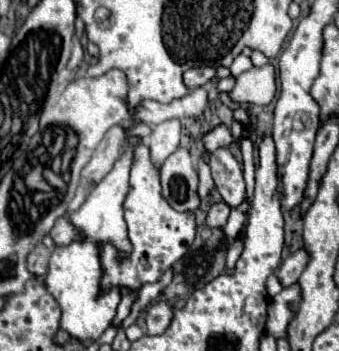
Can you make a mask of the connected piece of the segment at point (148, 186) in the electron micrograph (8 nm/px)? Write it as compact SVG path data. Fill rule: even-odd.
M140 145L134 151L134 165L130 171L130 193L124 201L124 211L128 223L128 237L132 241L132 253L124 259L118 259L118 253L112 245L102 245L100 251L100 259L104 267L102 287L110 289L118 285L124 291L130 289L138 291L146 281L150 283L158 281L162 273L188 251L188 243L194 241L194 233L196 233L194 213L192 211L178 213L164 201L164 197L160 197L160 175L158 169L152 169L152 161L148 157L146 145Z

